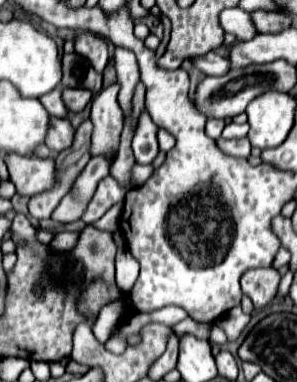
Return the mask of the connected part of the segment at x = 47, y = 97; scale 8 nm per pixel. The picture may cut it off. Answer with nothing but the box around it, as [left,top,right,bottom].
[40,88,68,118]

